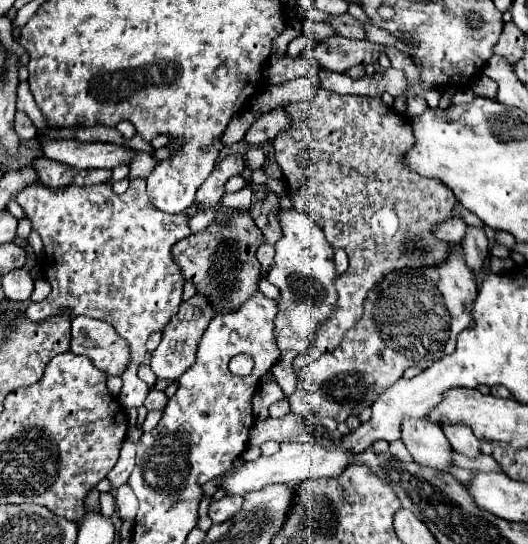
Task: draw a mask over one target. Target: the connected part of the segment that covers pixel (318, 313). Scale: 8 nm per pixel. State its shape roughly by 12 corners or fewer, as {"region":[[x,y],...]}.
{"region":[[296,209],[266,279],[280,289],[274,319],[288,397],[292,361],[336,305],[334,251]]}

